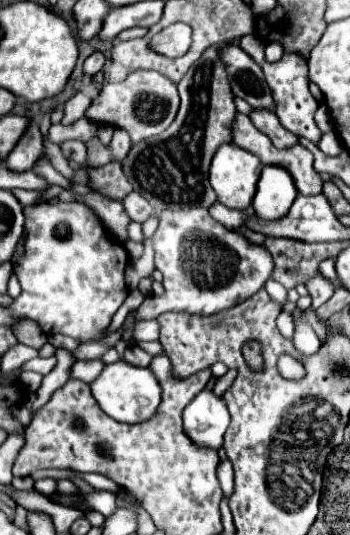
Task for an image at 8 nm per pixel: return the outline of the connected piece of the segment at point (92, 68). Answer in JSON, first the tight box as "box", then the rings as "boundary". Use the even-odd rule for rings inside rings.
{"box":[84,52,106,76],"boundary":[[[94,52],[92,56],[88,56],[86,62],[84,62],[84,74],[88,74],[88,76],[98,74],[98,70],[100,70],[100,62],[104,62],[104,60],[106,60],[106,58],[104,58],[102,52]]]}

